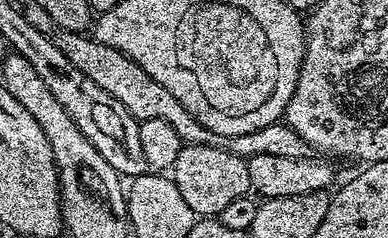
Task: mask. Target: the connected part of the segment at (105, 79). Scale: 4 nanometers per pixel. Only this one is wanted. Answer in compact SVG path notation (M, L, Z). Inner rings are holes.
M55 27L49 34L50 41L58 50L63 51L68 62L80 70L86 77L91 78L92 82L100 86L102 90L107 90L118 102L127 106L129 113L132 114L139 123L148 118L163 119L175 127L178 134L185 144L212 145L217 148L226 148L237 156L246 159L256 154L283 155L284 158L309 157L312 149L292 128L281 121L272 126L262 127L260 130L253 131L251 134L238 136L222 136L216 134L207 127L201 126L192 114L188 114L184 106L176 101L164 86L156 82L151 75L144 73L138 63L132 62L123 52L114 47L104 46L103 43L96 42L93 37L85 33L68 31Z

